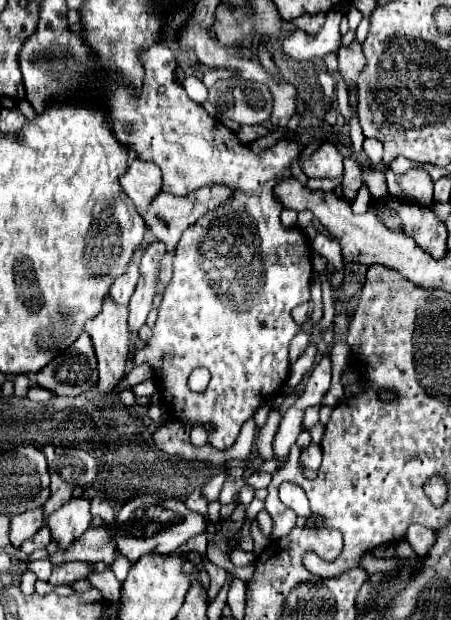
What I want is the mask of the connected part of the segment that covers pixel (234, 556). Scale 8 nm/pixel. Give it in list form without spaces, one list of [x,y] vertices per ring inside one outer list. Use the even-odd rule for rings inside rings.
[[[234,549],[230,555],[232,563],[237,567],[245,565],[247,561],[253,561],[254,564],[256,558],[253,551],[245,552],[240,549]]]

